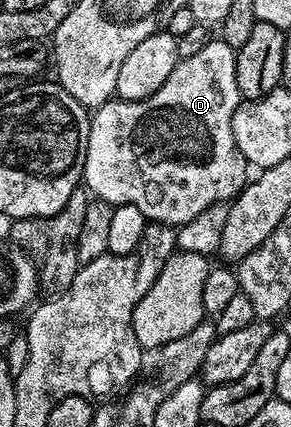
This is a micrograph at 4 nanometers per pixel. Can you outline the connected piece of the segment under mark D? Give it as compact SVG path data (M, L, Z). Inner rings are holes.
M223 40L206 42L195 54L190 54L187 58L185 55L179 60L176 68L172 68L172 76L168 76L168 80L164 80L164 84L160 84L160 88L156 88L156 92L152 92L152 96L148 96L139 102L103 101L103 106L98 111L93 111L90 114L90 135L88 136L88 148L86 149L86 163L82 173L85 189L97 201L109 202L113 207L132 204L136 208L140 208L140 212L144 212L144 216L151 223L162 223L175 228L194 222L196 216L200 216L205 210L210 210L219 204L229 203L237 197L238 193L246 187L248 181L246 157L240 152L240 148L236 148L236 140L232 136L232 112L236 112L240 101L238 85L236 84L237 59L238 55L231 43Z

